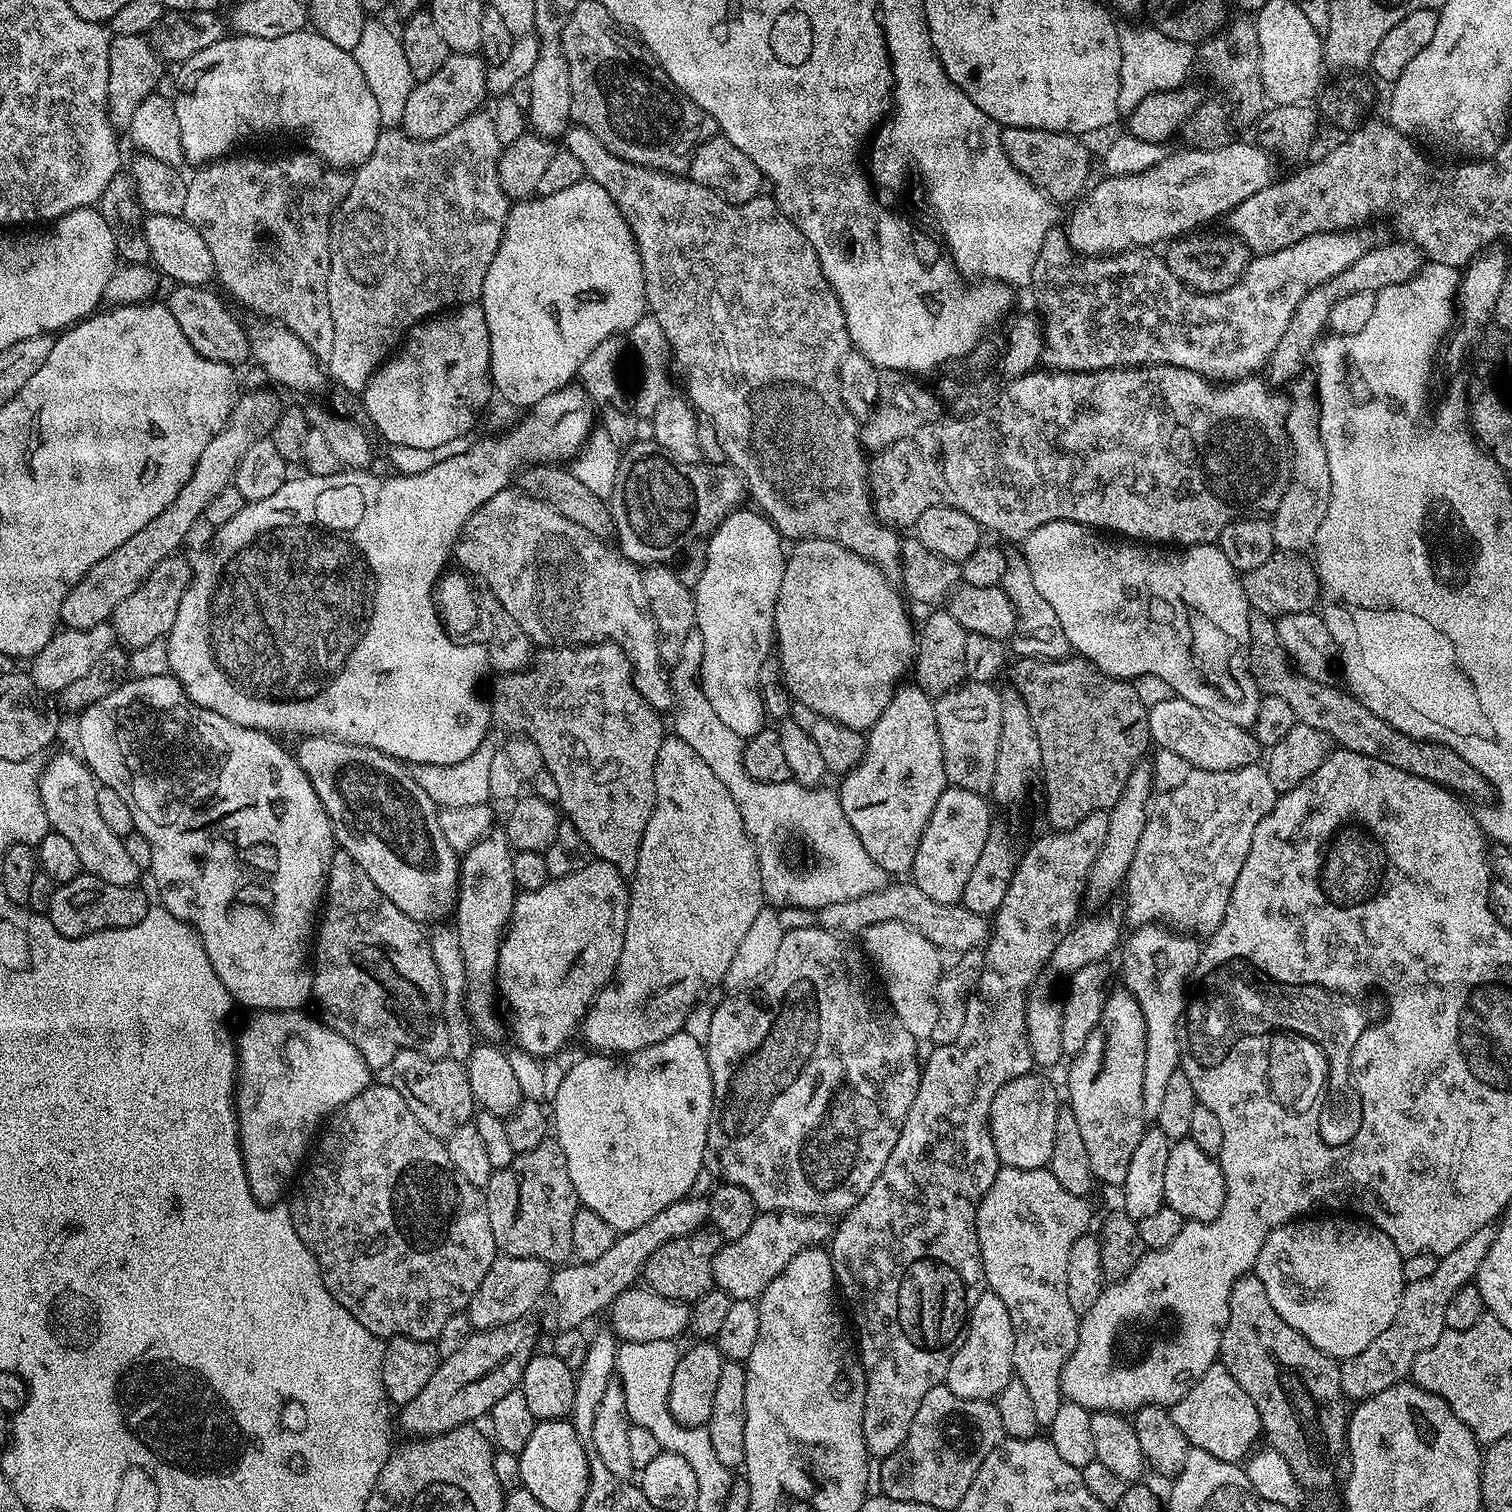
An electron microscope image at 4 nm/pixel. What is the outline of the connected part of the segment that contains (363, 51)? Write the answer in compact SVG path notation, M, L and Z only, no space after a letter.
M380 18L365 19L362 26L362 39L354 53L362 75L370 85L370 91L378 102L378 118L385 129L392 130L402 122L402 114L406 111L406 98L410 98L410 90L414 83L410 74L410 66L406 62L406 50L402 50L402 42L395 31L391 32Z

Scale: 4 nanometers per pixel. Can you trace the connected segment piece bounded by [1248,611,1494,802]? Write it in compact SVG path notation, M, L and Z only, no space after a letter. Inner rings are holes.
M1249 611L1248 633L1250 656L1255 661L1251 669L1256 687L1263 695L1282 698L1282 702L1290 706L1299 723L1314 726L1314 730L1322 730L1322 734L1332 739L1333 745L1354 754L1378 758L1378 762L1387 762L1390 766L1398 766L1398 770L1406 770L1406 774L1426 778L1450 792L1455 792L1465 801L1493 799L1492 783L1454 750L1430 740L1416 740L1402 734L1397 728L1378 718L1378 714L1366 710L1366 706L1362 706L1362 702L1355 700L1352 695L1343 691L1340 693L1338 689L1332 688L1331 683L1319 684L1295 671L1288 659L1288 653L1280 644L1273 617ZM1256 660L1260 664L1256 664Z

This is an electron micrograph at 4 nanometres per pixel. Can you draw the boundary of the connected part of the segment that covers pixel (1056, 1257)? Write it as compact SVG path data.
M1002 1166L976 1211L982 1280L987 1291L998 1294L998 1298L1006 1302L1006 1310L1010 1310L1010 1322L1014 1326L1012 1370L1015 1379L1026 1386L1041 1426L1054 1422L1058 1406L1065 1401L1062 1370L1070 1354L1074 1354L1074 1346L1078 1346L1080 1316L1070 1306L1070 1298L1066 1298L1066 1261L1070 1259L1070 1246L1089 1231L1092 1208L1088 1202L1083 1196L1062 1190L1058 1178L1047 1168L1018 1170Z

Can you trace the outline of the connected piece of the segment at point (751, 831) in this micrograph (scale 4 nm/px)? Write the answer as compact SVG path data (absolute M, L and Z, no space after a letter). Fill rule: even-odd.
M692 631L686 634L686 642L682 642L682 654L678 654L675 664L670 668L670 683L672 686L672 694L674 697L674 713L676 712L676 728L674 734L682 742L686 742L686 746L690 746L690 750L694 750L698 754L698 758L702 758L702 762L706 762L706 766L710 766L710 770L714 772L718 782L722 782L722 786L726 786L726 790L730 790L730 798L734 798L734 806L738 806L738 814L742 814L742 826L746 826L746 834L752 840L752 845L756 848L756 857L758 858L758 866L760 867L760 885L764 891L764 899L769 905L775 906L777 909L782 908L811 908L819 910L830 906L834 902L846 902L854 898L862 898L866 894L876 892L885 883L886 874L880 869L875 862L870 858L870 854L866 854L866 850L862 846L862 842L858 838L858 834L854 834L854 830L850 826L850 822L846 822L846 814L842 814L842 802L840 801L839 791L832 792L825 786L817 786L815 788L802 788L795 780L789 778L782 782L774 782L773 784L760 784L754 778L750 778L750 774L746 774L744 763L742 762L742 754L744 753L745 737L734 734L734 730L729 730L727 726L720 719L718 714L714 714L714 709L710 706L710 702L706 702L706 694L702 694L700 689L700 667L702 666L702 634L696 636ZM787 828L793 828L798 835L804 839L804 844L813 852L816 857L812 860L812 865L809 868L791 868L790 865L784 861L784 831Z

